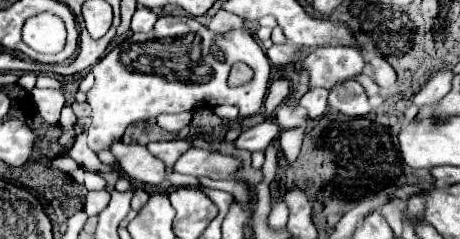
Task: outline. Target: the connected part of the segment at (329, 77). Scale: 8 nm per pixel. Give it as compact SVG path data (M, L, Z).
M328 45L314 49L306 59L304 67L310 71L310 87L330 89L338 81L350 79L364 69L366 61L358 47Z

